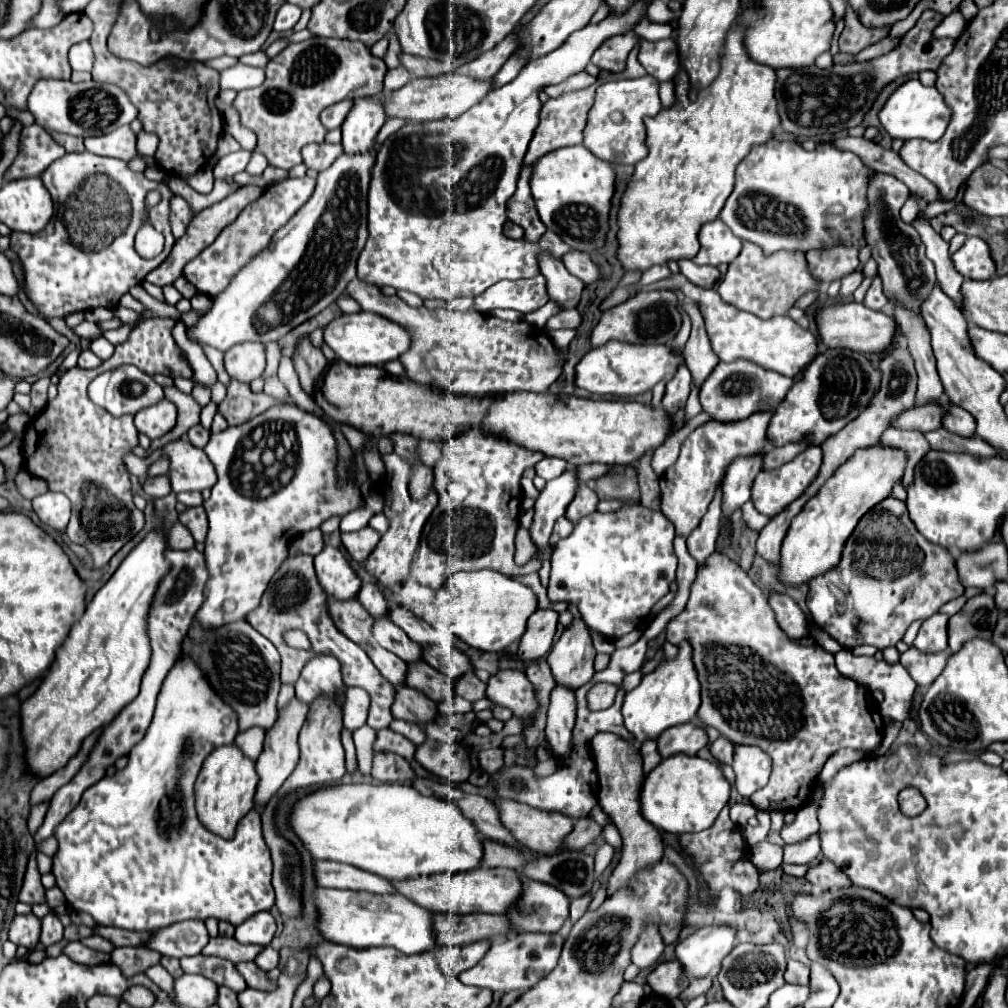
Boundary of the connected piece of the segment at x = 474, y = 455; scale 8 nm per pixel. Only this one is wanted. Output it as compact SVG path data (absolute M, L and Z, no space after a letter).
M474 426L452 440L440 440L442 458L434 466L434 486L440 502L424 524L420 546L412 562L410 576L432 590L460 570L496 570L506 576L538 572L536 560L526 566L514 562L514 536L518 530L522 472L544 458L542 452L528 450L508 438L488 434Z

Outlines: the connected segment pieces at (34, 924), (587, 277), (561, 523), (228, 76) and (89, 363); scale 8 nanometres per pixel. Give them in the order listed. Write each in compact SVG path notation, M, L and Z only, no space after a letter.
M32 912L26 916L14 916L8 940L12 940L16 946L26 946L28 950L34 950L38 946L38 938L40 938L40 920Z
M570 250L562 256L564 266L570 270L570 274L574 274L576 278L580 278L584 284L592 284L598 280L598 268L596 264L588 258L586 252L578 252L578 250Z
M564 516L558 518L558 522L556 522L556 526L554 526L554 532L552 532L552 544L556 544L558 540L570 536L572 530L574 530L574 524L572 524L568 518L564 518Z
M236 64L220 72L220 90L248 90L256 88L264 82L264 68L252 68L244 64Z
M82 350L80 356L78 356L78 366L80 368L96 368L100 364L102 364L102 360L92 350Z

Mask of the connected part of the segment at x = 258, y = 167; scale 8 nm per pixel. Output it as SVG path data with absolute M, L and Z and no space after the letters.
M253 152L245 171L250 175L260 175L268 165L268 161L264 155Z

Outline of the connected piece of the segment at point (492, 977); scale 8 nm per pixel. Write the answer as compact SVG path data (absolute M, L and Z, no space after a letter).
M532 932L514 934L490 946L486 956L474 968L460 974L460 980L470 986L488 988L492 992L528 990L550 970L554 970L562 952L562 944L564 944L564 938L560 934L532 934Z

